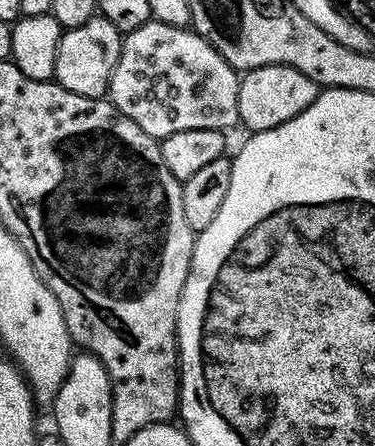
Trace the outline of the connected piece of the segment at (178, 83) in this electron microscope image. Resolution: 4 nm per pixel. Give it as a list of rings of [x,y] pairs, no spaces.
[[[150,19],[144,26],[125,33],[120,62],[116,62],[116,70],[112,70],[108,99],[144,134],[159,142],[167,140],[180,130],[220,130],[226,132],[230,128],[238,128],[238,103],[240,102],[240,73],[218,53],[212,45],[198,32],[189,27],[177,28],[164,22]]]

